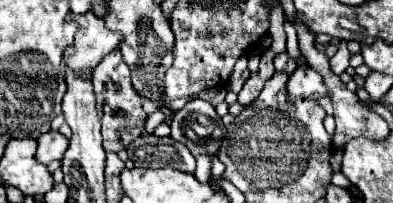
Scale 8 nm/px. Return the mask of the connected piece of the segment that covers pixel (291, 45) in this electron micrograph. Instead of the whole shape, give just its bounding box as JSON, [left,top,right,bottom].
[284,20,307,66]

